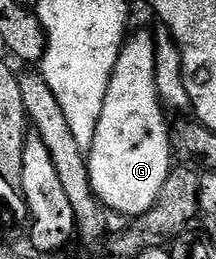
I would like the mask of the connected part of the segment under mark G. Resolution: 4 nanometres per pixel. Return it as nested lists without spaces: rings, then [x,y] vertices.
[[[131,33],[118,54],[107,95],[104,96],[104,110],[96,127],[96,136],[88,151],[90,183],[94,195],[109,211],[137,216],[148,212],[148,208],[156,204],[172,169],[172,130],[170,126],[166,127],[165,116],[157,90],[154,39],[149,33]]]

